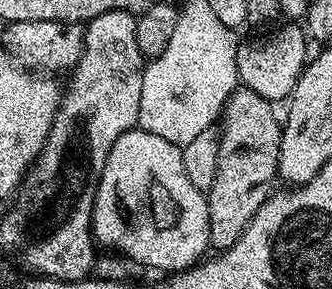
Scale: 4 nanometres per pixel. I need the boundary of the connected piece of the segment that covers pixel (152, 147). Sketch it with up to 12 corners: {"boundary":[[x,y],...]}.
{"boundary":[[121,135],[92,234],[177,273],[210,247],[207,196],[182,147]]}

